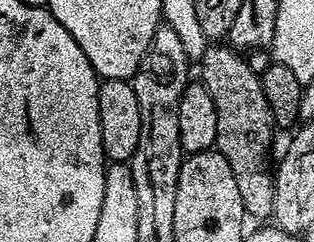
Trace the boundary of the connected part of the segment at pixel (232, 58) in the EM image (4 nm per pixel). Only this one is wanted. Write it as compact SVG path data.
M215 43L207 48L201 53L201 84L207 88L209 95L213 95L213 103L217 107L217 139L214 148L225 155L229 167L233 167L233 179L237 179L237 188L241 190L244 210L250 216L252 213L255 217L270 218L274 211L275 178L272 170L267 170L267 152L271 149L271 136L277 133L277 126L269 111L269 99L265 99L263 82L260 76L249 69L246 60L236 50L223 43Z

